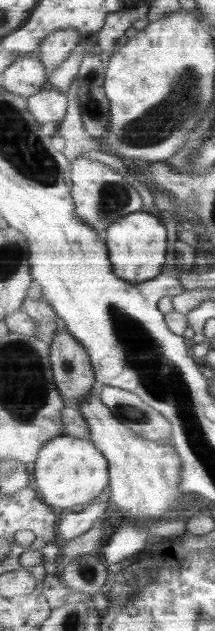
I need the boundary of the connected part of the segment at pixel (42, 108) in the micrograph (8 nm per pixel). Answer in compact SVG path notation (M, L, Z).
M43 89L29 97L29 109L40 124L64 123L69 111L69 93L60 89Z

